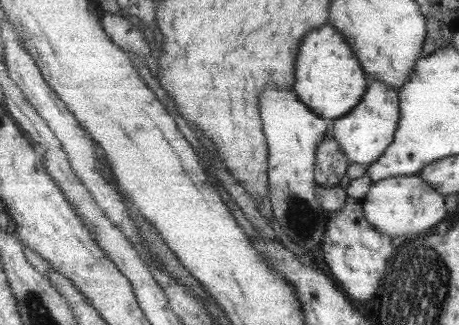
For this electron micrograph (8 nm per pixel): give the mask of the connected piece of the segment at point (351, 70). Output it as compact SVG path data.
M329 23L304 39L296 79L294 91L298 97L329 122L352 112L364 99L369 87L365 69L345 34Z

